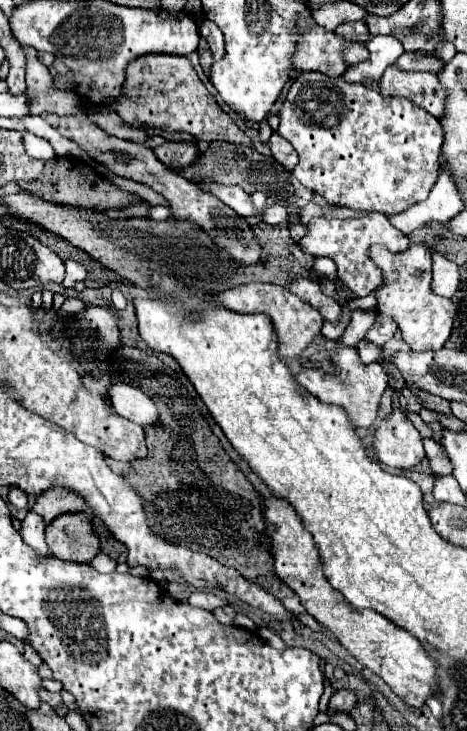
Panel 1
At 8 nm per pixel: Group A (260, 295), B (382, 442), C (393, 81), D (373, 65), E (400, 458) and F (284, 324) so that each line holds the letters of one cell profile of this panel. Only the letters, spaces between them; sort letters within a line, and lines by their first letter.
A F
B E
C
D

